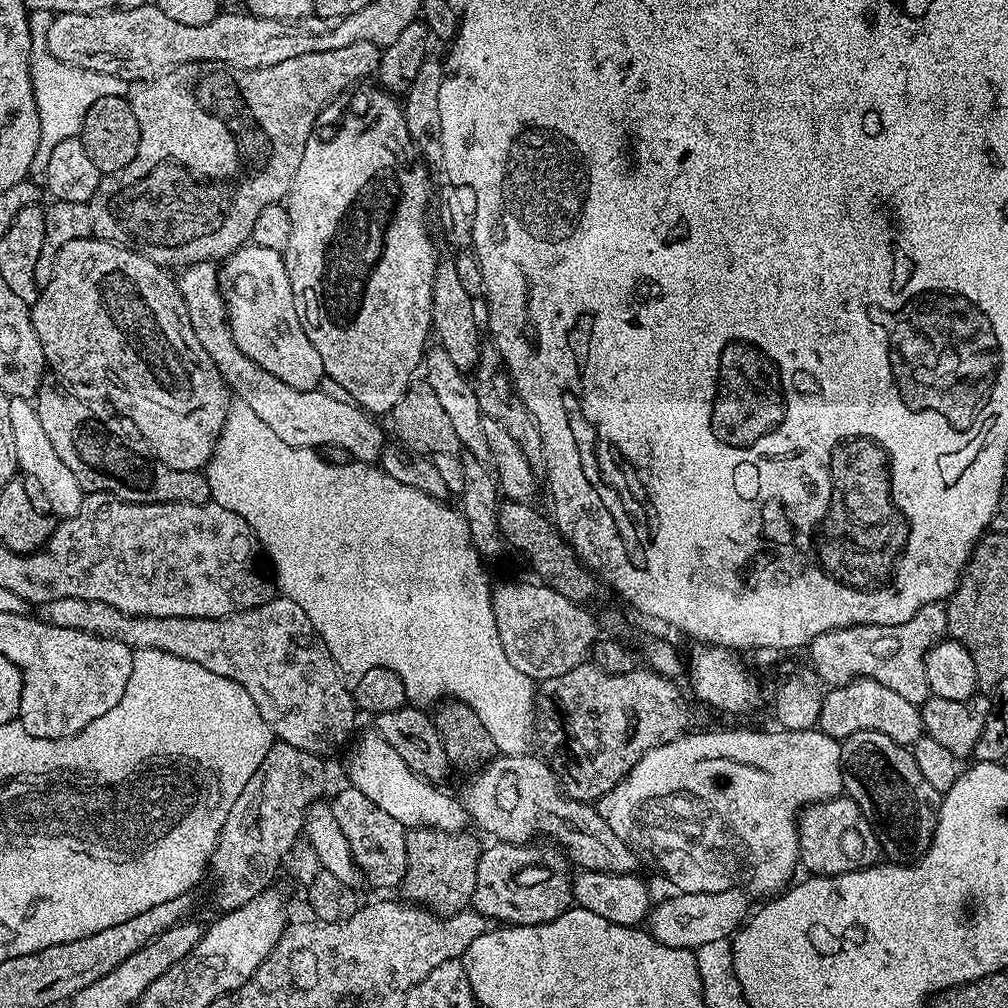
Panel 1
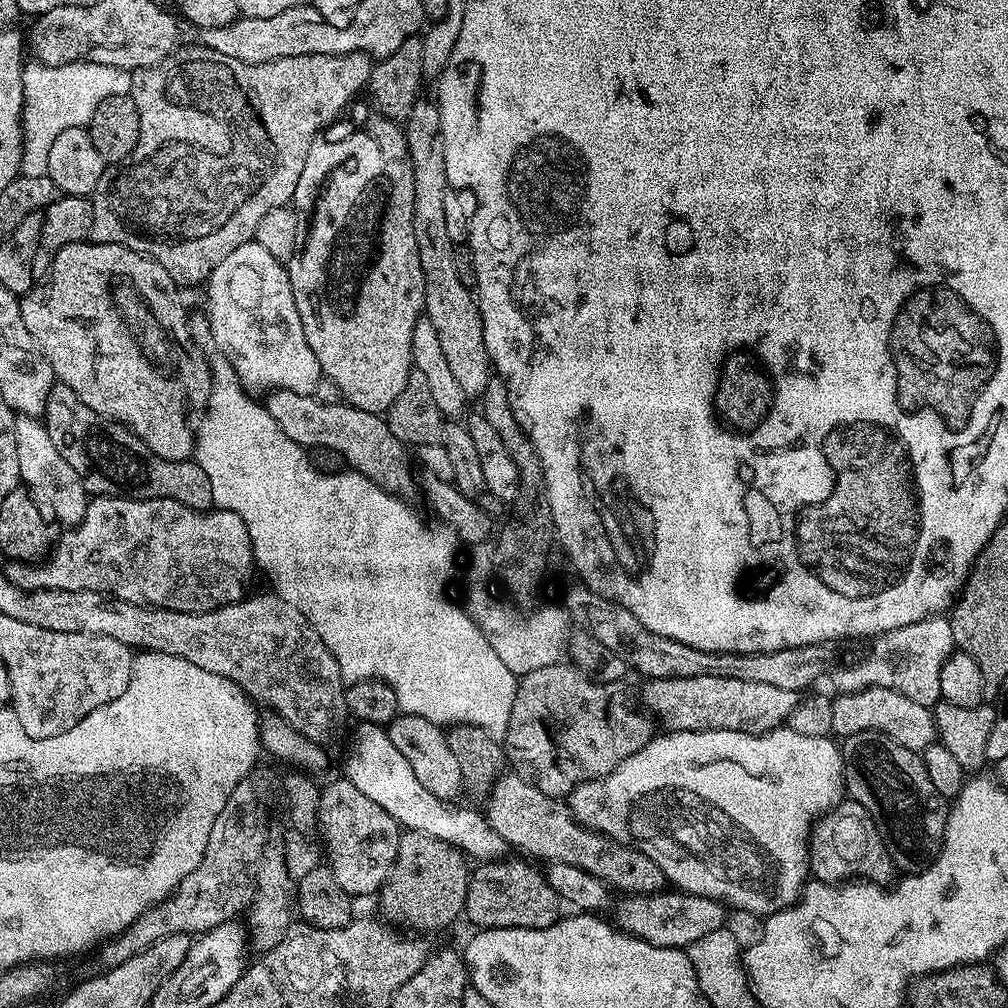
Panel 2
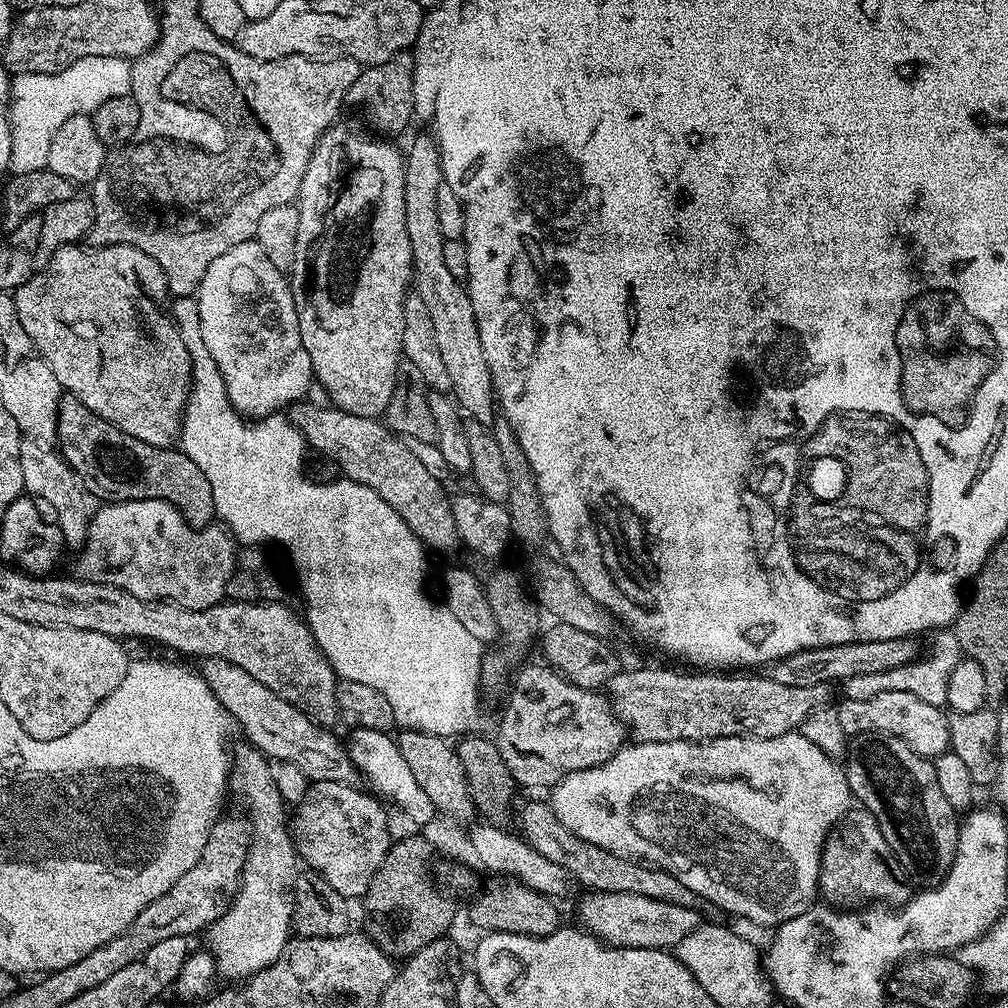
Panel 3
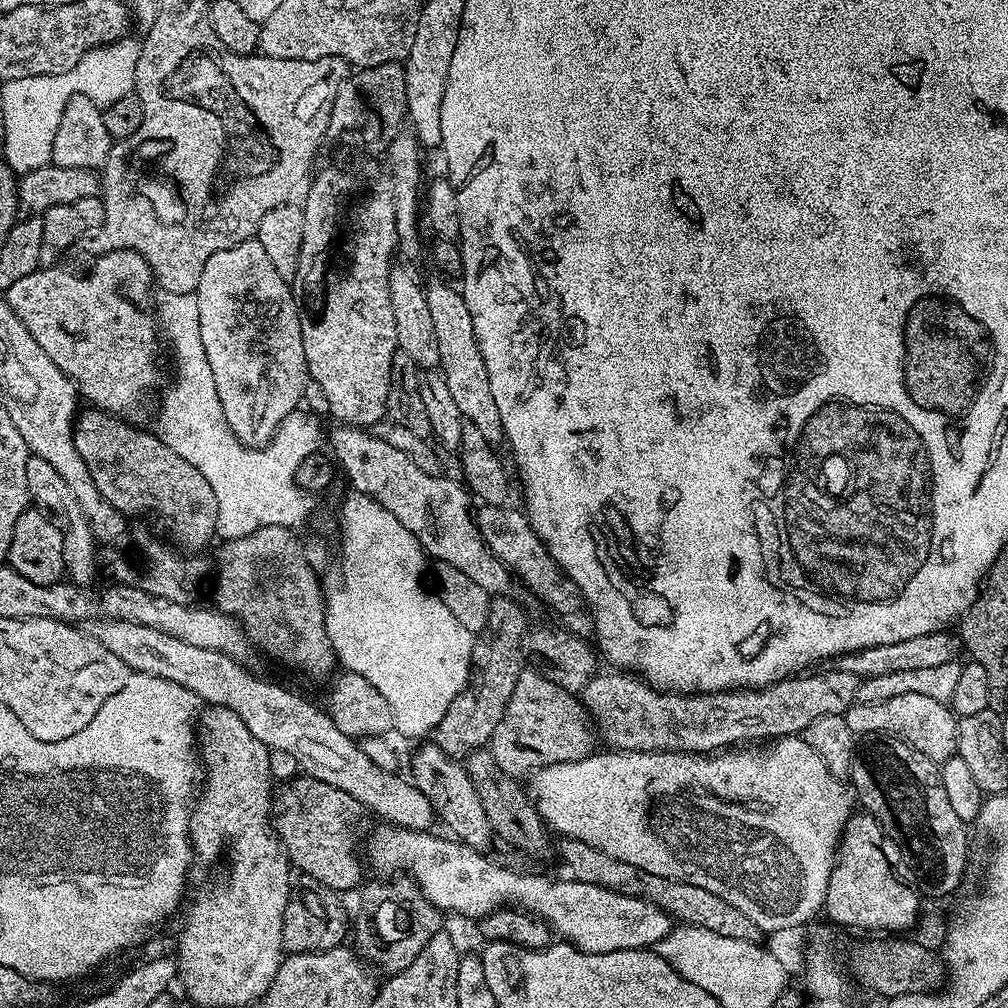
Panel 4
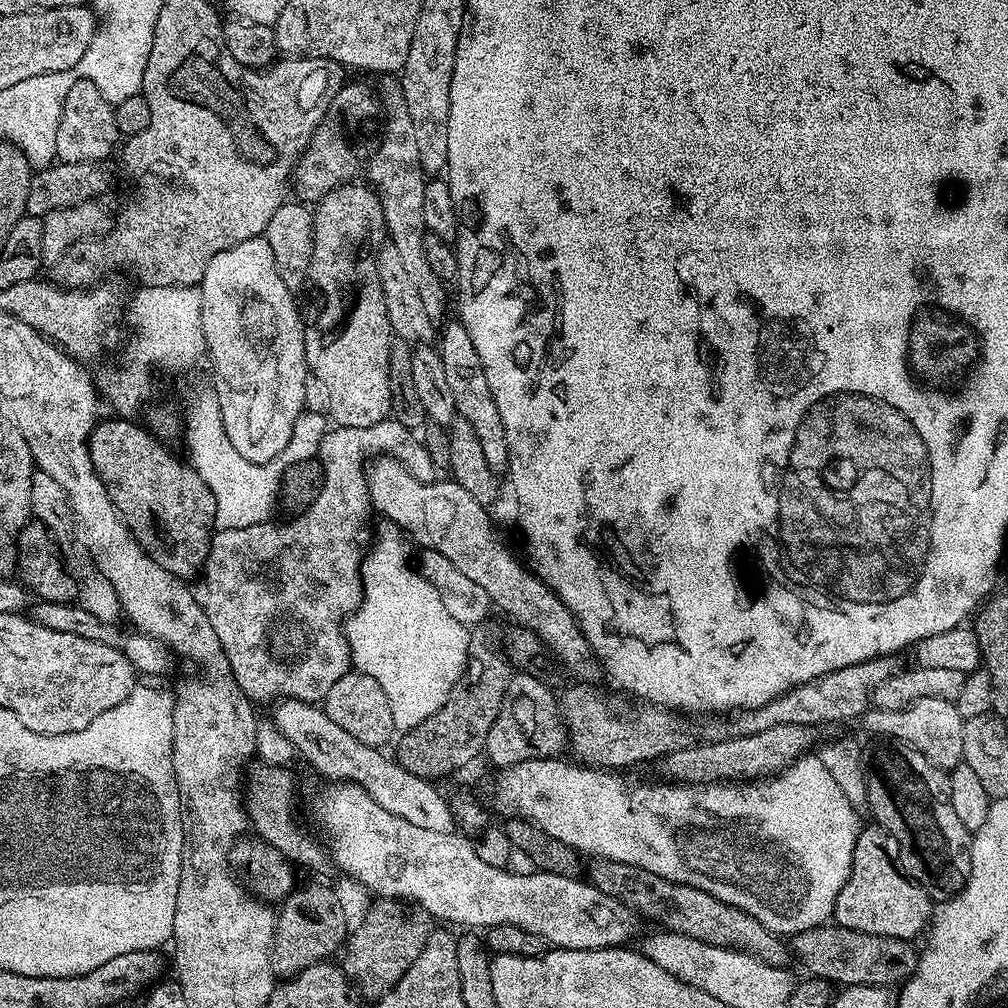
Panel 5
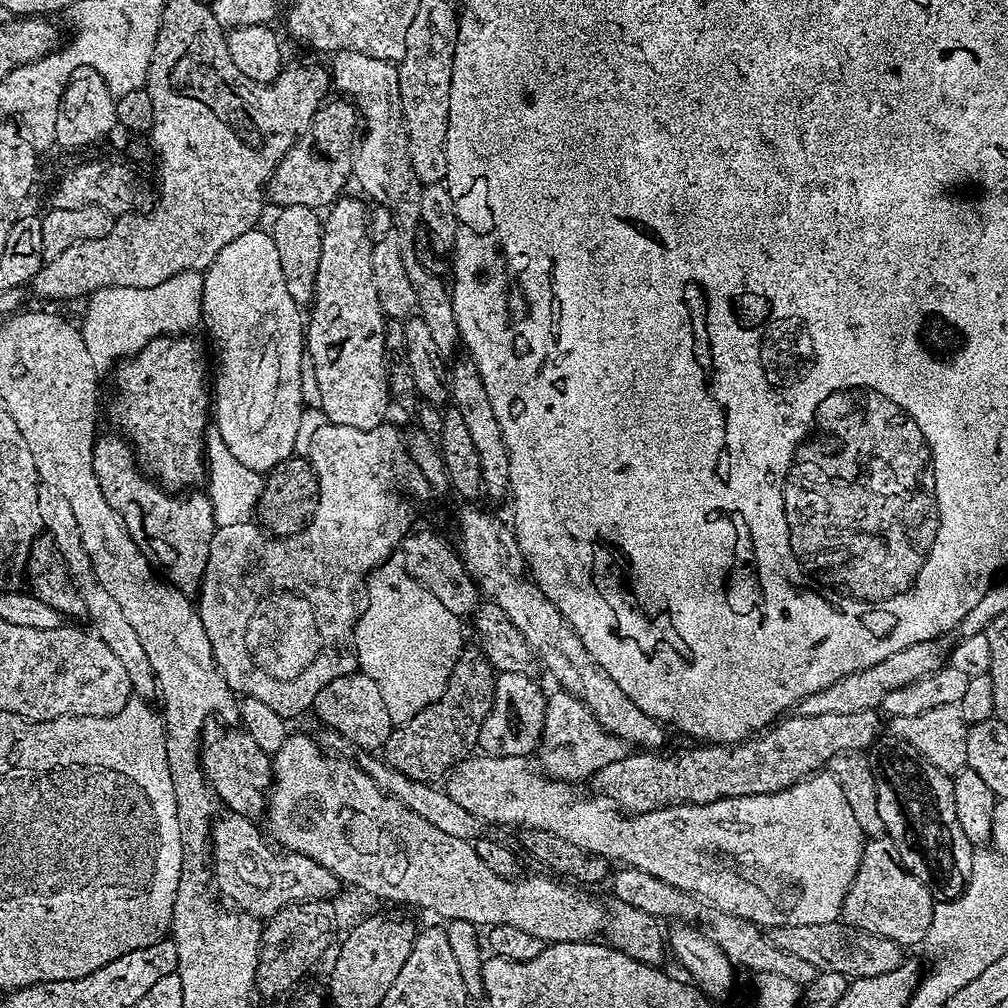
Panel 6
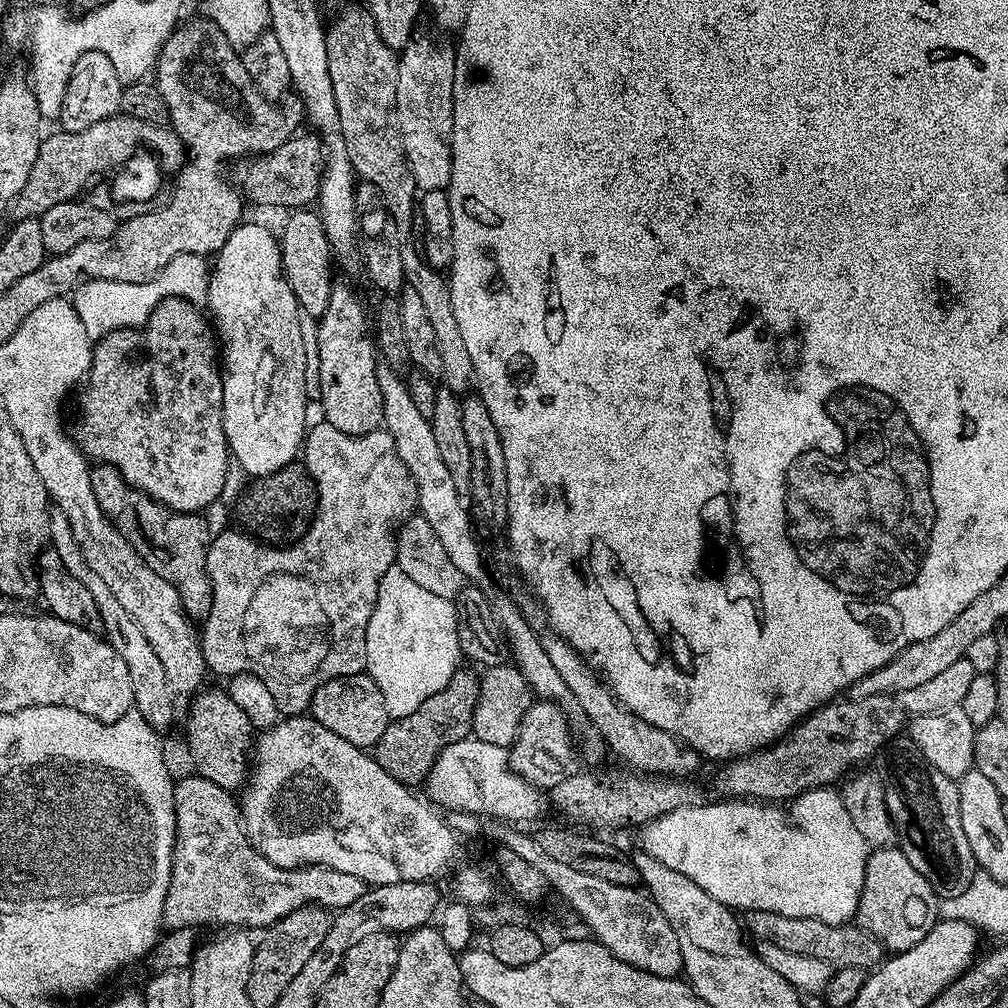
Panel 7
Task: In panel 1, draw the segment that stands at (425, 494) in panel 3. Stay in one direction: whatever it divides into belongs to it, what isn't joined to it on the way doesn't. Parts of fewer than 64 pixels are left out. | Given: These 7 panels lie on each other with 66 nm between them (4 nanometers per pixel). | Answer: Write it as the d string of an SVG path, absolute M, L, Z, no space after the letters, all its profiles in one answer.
M200 262L183 269L179 273L180 293L186 302L186 310L190 314L190 326L194 326L194 334L198 342L202 342L202 350L214 358L225 384L234 393L241 404L250 406L286 446L295 448L320 449L324 444L342 446L350 450L353 461L361 464L376 464L380 459L380 451L386 444L384 432L375 424L373 417L355 404L341 403L326 398L319 392L294 390L294 386L286 386L282 378L274 378L262 366L250 362L242 350L238 350L238 342L234 342L234 334L228 325L228 311L224 295L220 289L220 273L213 262Z

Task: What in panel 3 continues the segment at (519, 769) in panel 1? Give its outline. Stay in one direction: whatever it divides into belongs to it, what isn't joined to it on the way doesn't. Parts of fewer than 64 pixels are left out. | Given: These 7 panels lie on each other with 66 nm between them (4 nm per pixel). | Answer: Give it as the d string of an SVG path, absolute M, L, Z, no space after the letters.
M532 800L520 808L519 835L542 858L550 858L562 865L573 881L585 884L585 889L594 892L621 892L622 894L642 894L646 898L658 898L662 902L674 902L678 906L696 908L698 897L689 888L682 886L678 878L671 876L669 872L661 872L659 868L627 856L619 856L610 850L604 850L602 846L596 846L594 842L586 842L578 838L578 834L570 834L566 826L554 814L551 803L540 800Z

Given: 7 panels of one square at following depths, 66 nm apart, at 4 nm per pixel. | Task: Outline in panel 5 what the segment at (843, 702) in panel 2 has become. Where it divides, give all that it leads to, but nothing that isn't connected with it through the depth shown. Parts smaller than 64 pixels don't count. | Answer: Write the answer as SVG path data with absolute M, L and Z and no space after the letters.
M924 698L914 702L909 708L903 710L878 710L872 708L864 713L862 725L876 738L900 740L909 744L918 754L926 758L935 768L951 770L963 761L962 730L964 729L962 714L958 714L955 703L951 700L938 698Z

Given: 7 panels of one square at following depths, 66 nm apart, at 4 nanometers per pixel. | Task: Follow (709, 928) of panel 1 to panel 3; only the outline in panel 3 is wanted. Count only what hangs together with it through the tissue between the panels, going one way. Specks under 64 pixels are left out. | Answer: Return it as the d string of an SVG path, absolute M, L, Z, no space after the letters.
M589 891L584 895L588 896L580 900L579 923L596 939L614 948L672 950L702 924L702 918L696 908L678 906L674 902L662 902L658 898L646 898L642 894Z

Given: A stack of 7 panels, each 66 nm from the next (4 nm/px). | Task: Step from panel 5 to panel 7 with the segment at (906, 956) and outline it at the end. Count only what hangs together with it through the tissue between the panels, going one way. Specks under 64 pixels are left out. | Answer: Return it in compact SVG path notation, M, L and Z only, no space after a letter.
M750 912L746 916L746 928L749 933L752 931L756 935L757 941L765 940L778 946L778 950L790 950L793 954L807 954L810 958L826 958L826 962L830 962L837 969L858 967L872 970L886 956L884 945L879 940L875 940L863 926L857 926L852 922L827 924L818 918L790 918L786 914L773 912Z

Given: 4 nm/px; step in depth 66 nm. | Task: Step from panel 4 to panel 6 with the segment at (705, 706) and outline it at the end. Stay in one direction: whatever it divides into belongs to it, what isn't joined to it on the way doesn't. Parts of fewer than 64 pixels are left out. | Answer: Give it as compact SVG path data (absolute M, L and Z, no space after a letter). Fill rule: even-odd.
M937 638L926 642L914 642L914 646L906 646L906 650L898 650L895 654L890 654L890 658L882 658L878 666L870 666L866 670L846 674L846 678L838 678L838 682L826 686L826 690L818 690L802 698L798 705L799 715L858 714L879 709L883 705L886 694L890 694L890 690L910 686L910 682L918 682L949 663L950 644L946 641L947 639ZM563 690L547 697L548 705L544 715L544 733L540 735L539 771L554 780L566 780L569 782L588 782L592 775L602 766L610 766L610 762L618 762L630 754L630 746L622 738L610 734L590 714L590 710L574 694Z

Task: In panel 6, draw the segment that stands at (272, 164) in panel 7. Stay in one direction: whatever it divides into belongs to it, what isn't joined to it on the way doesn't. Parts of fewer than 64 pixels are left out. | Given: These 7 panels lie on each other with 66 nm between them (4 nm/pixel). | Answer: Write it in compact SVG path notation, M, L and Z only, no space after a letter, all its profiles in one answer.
M344 98L327 101L315 112L311 126L296 140L275 168L266 189L269 201L281 208L286 205L306 206L317 210L329 207L351 179L355 145L360 124L359 113Z

